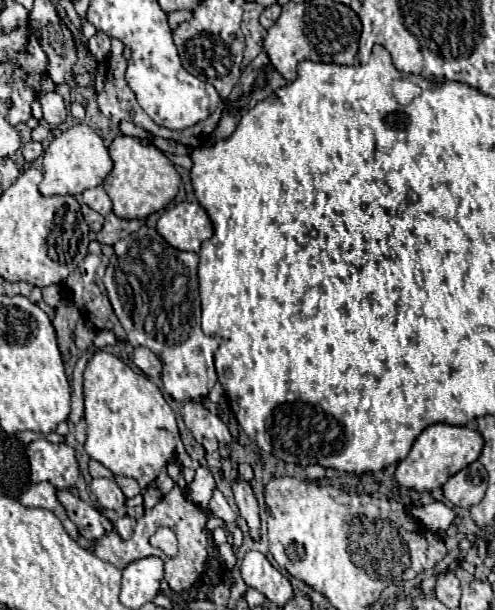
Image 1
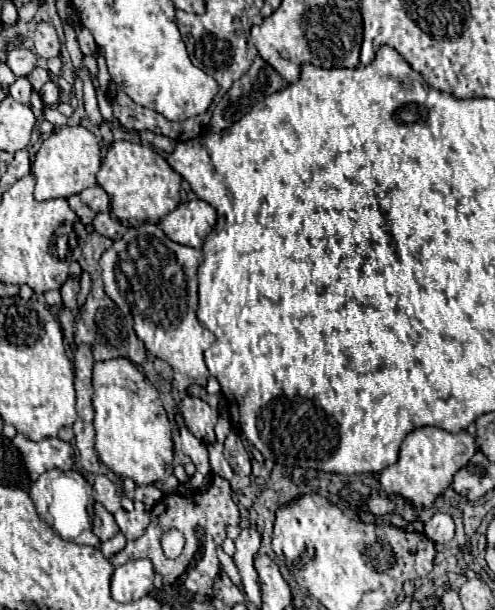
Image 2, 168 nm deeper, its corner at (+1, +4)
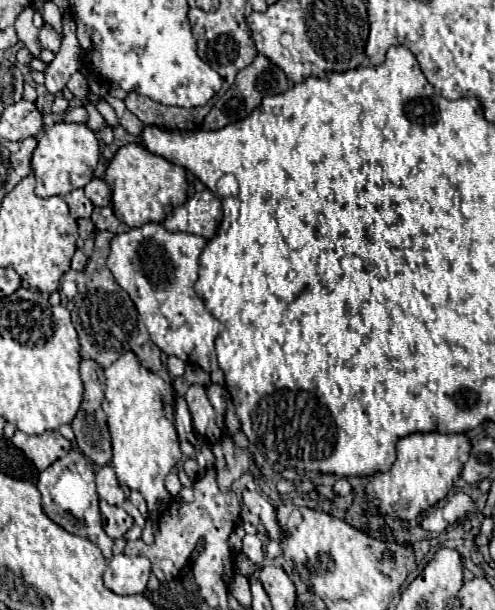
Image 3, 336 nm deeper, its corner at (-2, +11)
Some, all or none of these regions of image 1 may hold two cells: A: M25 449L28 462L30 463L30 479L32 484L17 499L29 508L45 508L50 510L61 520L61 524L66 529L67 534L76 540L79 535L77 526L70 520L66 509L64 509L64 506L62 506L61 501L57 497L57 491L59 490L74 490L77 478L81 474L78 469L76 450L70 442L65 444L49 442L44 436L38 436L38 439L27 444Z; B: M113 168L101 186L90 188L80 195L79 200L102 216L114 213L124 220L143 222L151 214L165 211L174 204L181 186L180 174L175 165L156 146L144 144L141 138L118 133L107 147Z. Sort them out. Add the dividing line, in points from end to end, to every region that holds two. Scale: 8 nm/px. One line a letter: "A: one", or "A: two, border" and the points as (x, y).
A: two, border (32, 484), (42, 480), (49, 481), (57, 490)
B: two, border (101, 184), (111, 201), (113, 212)

